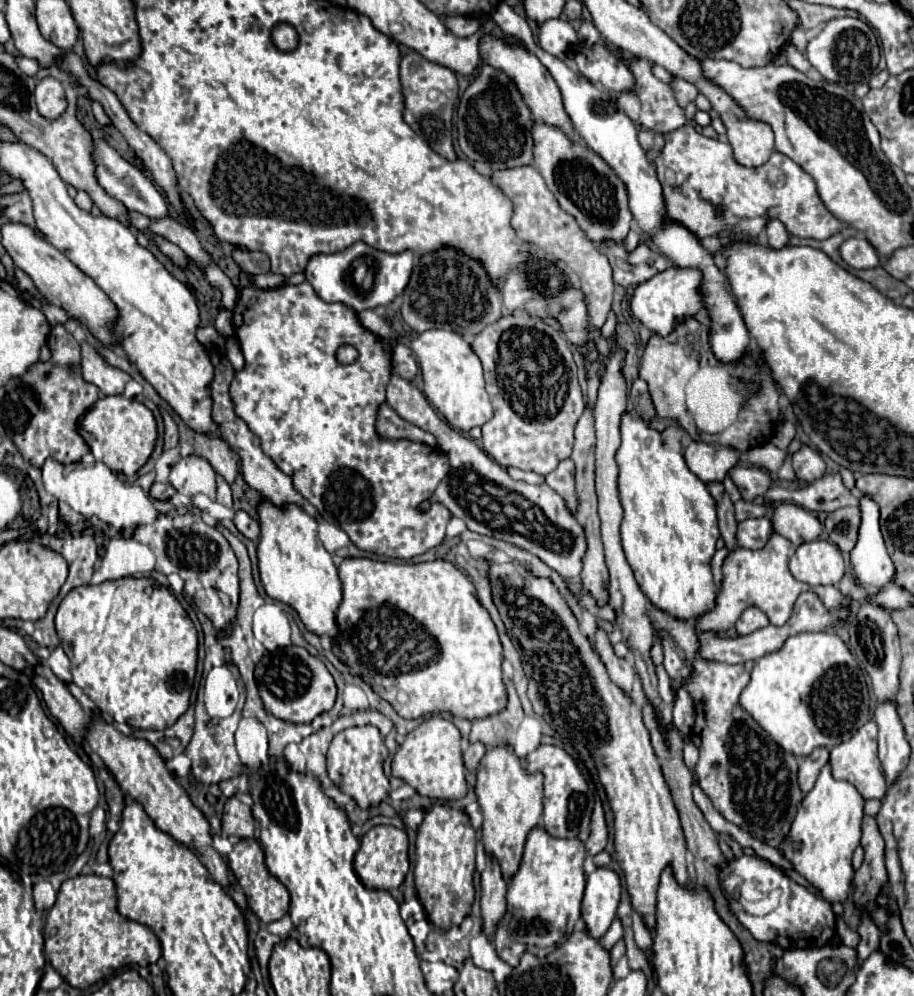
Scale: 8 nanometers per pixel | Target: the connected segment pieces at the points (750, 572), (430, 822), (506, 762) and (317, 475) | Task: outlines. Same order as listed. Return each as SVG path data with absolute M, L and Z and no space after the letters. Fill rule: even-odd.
M772 534L772 538L762 550L736 548L734 552L730 552L728 558L724 560L724 586L716 598L716 610L712 610L712 614L704 614L698 620L698 630L724 632L736 624L736 620L748 606L758 606L774 626L784 626L794 612L794 604L798 596L806 590L818 594L818 598L830 610L842 606L844 596L836 586L810 586L800 580L794 580L794 576L788 570L788 560L794 554L794 548L796 546L792 546L792 542L788 542L784 536Z
M440 802L426 808L426 816L418 828L416 838L414 880L418 900L422 902L428 920L444 932L452 924L460 924L472 908L476 872L474 852L476 852L476 830L470 826L470 818L464 810L456 810Z
M496 746L486 752L478 766L476 798L484 814L482 840L486 852L494 854L506 878L518 870L524 842L528 832L540 822L542 816L542 782L544 774L526 772L524 758L516 756L510 746Z
M240 272L240 278L238 278L238 302L232 310L232 324L234 324L234 330L236 330L236 338L240 342L240 348L242 348L242 354L244 354L244 368L236 372L232 384L230 384L230 398L234 402L234 410L236 414L248 424L248 428L260 438L262 442L262 450L266 456L272 458L272 462L286 474L292 478L292 484L294 488L302 494L302 498L306 502L310 502L322 520L330 522L330 524L336 524L340 526L348 536L350 540L360 548L360 550L368 550L368 552L376 552L380 556L392 556L392 558L414 558L414 556L420 556L432 548L436 548L438 544L442 544L444 540L444 532L446 532L446 524L450 522L452 514L448 512L448 508L440 506L438 502L430 502L430 508L428 510L420 510L420 504L430 500L436 486L440 484L440 480L448 474L450 470L450 464L448 464L448 458L442 450L438 448L432 448L432 446L426 446L426 444L420 444L420 442L410 442L410 440L394 440L394 446L388 442L388 440L382 440L376 430L374 430L374 422L376 422L376 412L378 408L386 402L386 386L388 386L388 378L390 378L390 372L392 372L392 366L390 366L390 356L384 352L384 348L380 346L380 340L378 336L374 336L372 332L364 330L364 326L360 324L356 312L340 302L324 302L316 292L314 288L310 286L310 282L302 282L298 286L282 286L282 288L274 288L274 290L262 290L254 284L254 278L246 272ZM340 346L354 346L358 350L358 358L352 362L352 364L340 364L338 358L336 358L336 352Z

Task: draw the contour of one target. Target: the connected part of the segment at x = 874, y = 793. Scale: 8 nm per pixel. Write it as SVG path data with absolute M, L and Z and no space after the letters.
M870 720L850 740L846 740L840 746L832 748L832 752L830 752L832 776L836 780L846 780L846 782L854 784L864 800L870 800L870 798L880 800L884 796L884 792L886 792L886 776L882 772L882 764L880 764L880 758L878 758L876 732L878 732L876 724Z

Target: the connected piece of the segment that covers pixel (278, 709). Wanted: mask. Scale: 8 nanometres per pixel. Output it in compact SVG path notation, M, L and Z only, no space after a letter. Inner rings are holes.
M288 646L284 650L266 652L256 666L256 684L264 708L280 720L294 724L310 724L318 714L332 710L336 700L336 684L324 662L312 656L308 650Z

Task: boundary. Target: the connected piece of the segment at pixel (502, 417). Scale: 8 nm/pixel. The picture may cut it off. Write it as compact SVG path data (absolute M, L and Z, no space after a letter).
M508 314L496 320L494 324L484 326L484 330L472 338L470 346L482 362L486 392L494 406L492 420L482 426L484 450L502 468L514 466L546 476L558 466L560 460L572 454L574 426L584 410L584 398L578 382L578 366L574 362L568 340L540 318L532 318L528 314Z

